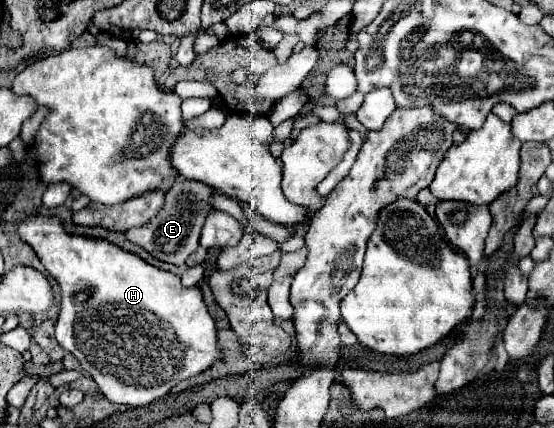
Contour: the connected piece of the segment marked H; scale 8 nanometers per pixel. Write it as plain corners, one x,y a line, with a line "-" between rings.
36,215
24,219
18,223
18,235
36,251
44,269
60,287
60,313
54,327
58,345
78,359
106,401
144,407
164,397
176,383
200,375
220,359
218,329
198,287
184,287
178,275
156,269
108,241
68,235
56,217

